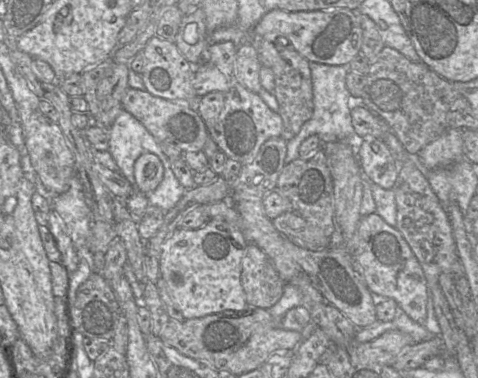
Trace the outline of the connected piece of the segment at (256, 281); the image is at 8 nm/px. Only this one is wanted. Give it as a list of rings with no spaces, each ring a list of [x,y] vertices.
[[[248,243],[241,262],[241,284],[248,305],[269,310],[283,294],[285,283],[269,257]]]

